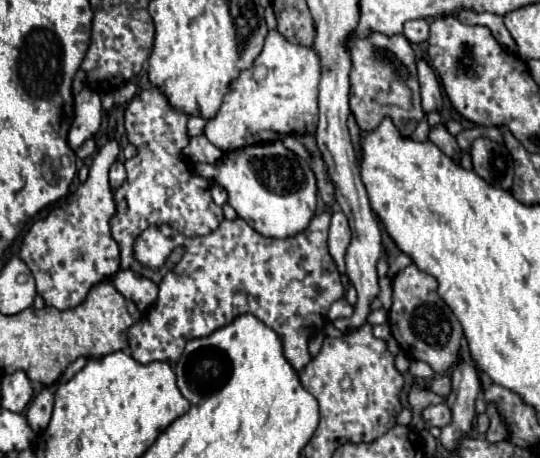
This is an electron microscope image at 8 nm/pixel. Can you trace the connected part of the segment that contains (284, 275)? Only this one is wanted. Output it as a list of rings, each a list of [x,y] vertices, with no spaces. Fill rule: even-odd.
[[[322,212],[312,218],[306,232],[286,240],[264,238],[242,218],[224,220],[218,230],[208,236],[184,238],[182,234],[170,232],[170,242],[182,244],[184,248],[196,248],[198,252],[190,252],[196,256],[182,256],[174,272],[164,276],[164,280],[160,282],[160,296],[156,306],[128,330],[128,346],[132,350],[132,356],[142,364],[148,364],[152,360],[176,362],[190,338],[208,336],[214,330],[228,326],[236,316],[254,314],[260,322],[270,326],[280,336],[284,358],[292,364],[292,368],[304,368],[312,360],[312,356],[308,354],[308,338],[312,330],[320,330],[324,326],[332,302],[344,296],[340,272],[336,264],[332,264],[332,256],[328,254],[328,222],[330,214]]]

